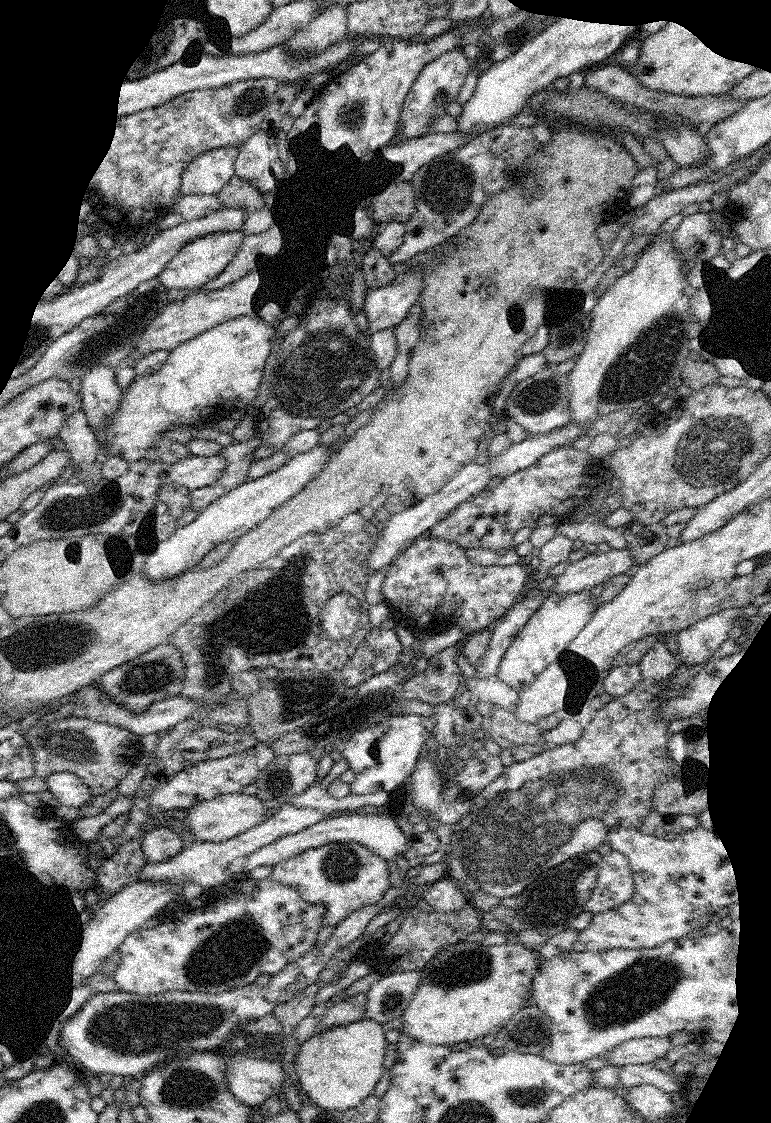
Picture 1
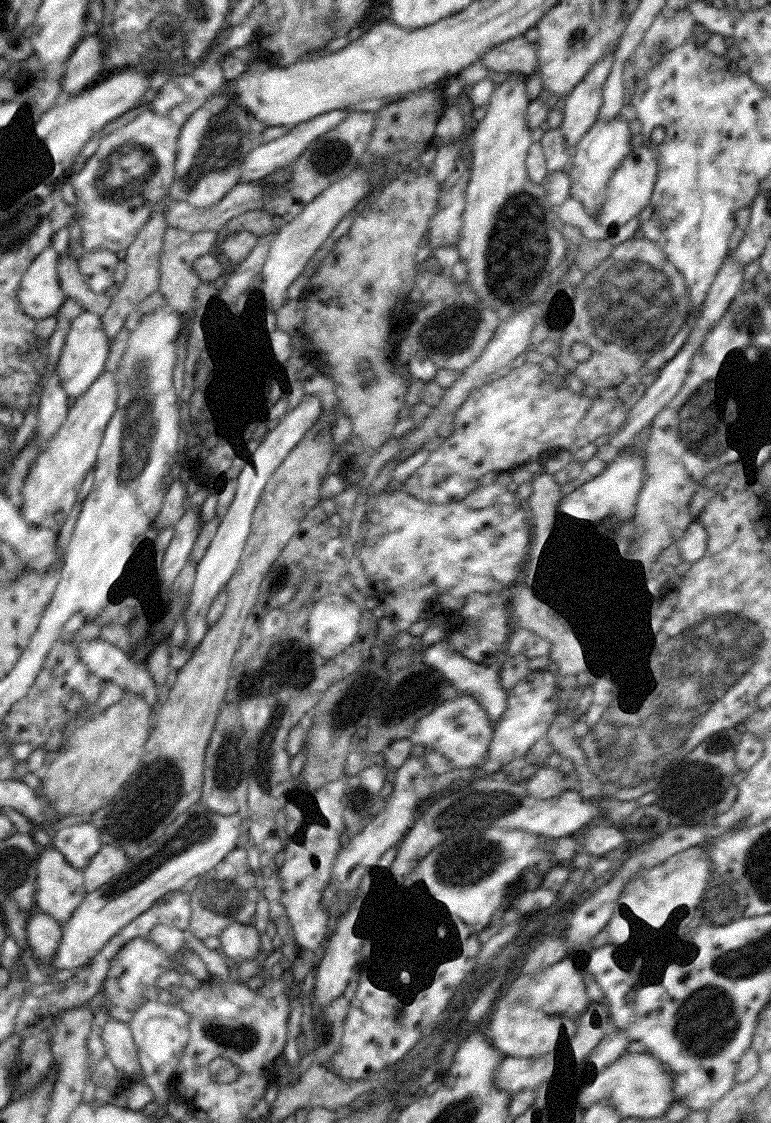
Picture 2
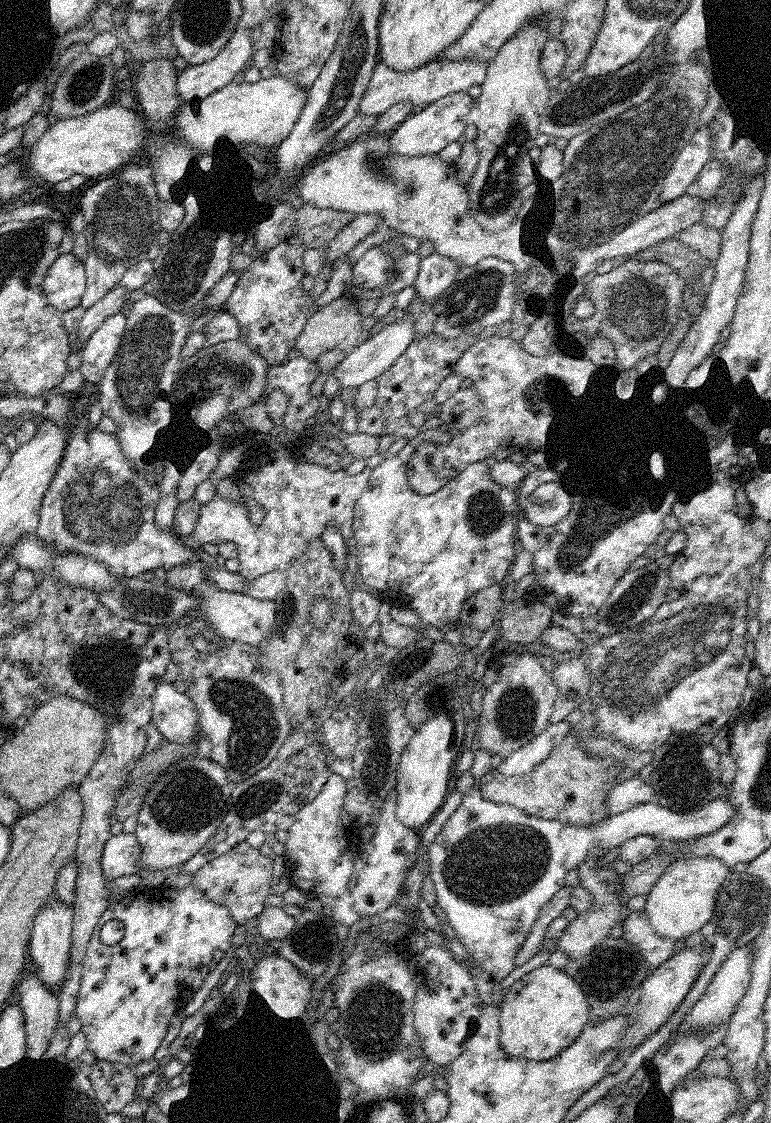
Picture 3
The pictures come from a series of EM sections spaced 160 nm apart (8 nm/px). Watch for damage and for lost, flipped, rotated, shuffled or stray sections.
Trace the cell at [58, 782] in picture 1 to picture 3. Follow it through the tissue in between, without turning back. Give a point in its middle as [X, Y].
[274, 924]

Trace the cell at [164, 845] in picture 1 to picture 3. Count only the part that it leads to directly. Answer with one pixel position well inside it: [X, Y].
[320, 849]

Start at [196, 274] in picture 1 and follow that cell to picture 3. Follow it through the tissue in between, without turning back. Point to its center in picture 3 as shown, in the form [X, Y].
[103, 345]

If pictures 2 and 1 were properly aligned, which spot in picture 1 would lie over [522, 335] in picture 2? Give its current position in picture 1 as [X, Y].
[613, 420]

